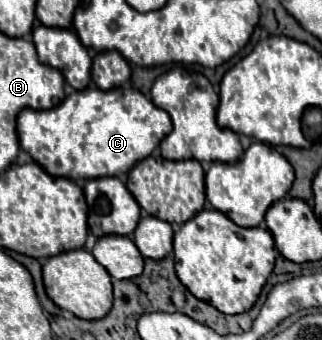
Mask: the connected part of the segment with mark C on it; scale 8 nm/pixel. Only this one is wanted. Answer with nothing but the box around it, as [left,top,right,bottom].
[17,84,171,180]

